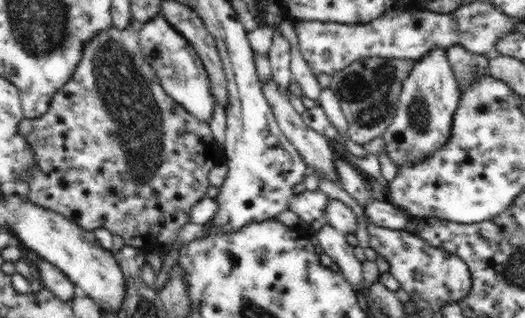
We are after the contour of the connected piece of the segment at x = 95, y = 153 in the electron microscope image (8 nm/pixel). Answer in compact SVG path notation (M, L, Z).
M131 21L130 26L123 30L115 25L108 29L99 31L92 36L88 43L82 48L82 57L79 59L71 80L59 89L52 97L49 108L43 116L36 119L23 119L19 122L19 133L25 135L25 141L31 145L35 153L35 166L33 174L27 180L30 191L27 195L29 201L49 210L53 210L65 218L83 227L85 230L93 231L96 228L107 228L112 235L119 235L129 245L141 245L145 249L159 245L171 245L175 242L179 230L189 223L189 212L203 197L207 195L209 188L209 172L218 165L217 160L212 159L212 148L216 146L211 129L207 122L200 122L191 117L188 112L172 100L159 83L158 76L153 67L145 60L139 44L140 24Z

